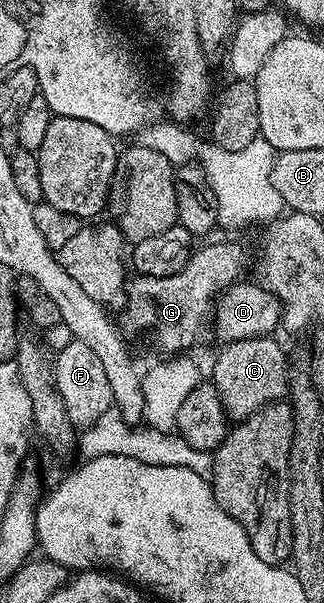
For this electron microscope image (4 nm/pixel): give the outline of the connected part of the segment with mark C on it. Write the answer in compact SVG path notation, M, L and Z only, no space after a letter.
M256 337L225 343L217 351L215 364L218 365L218 381L213 383L220 392L224 408L229 407L234 414L242 415L253 410L266 398L277 397L282 391L282 383L288 378L288 357L273 337Z

